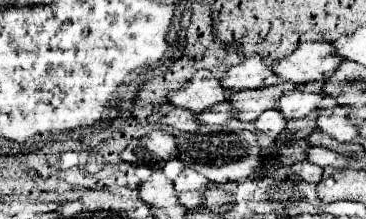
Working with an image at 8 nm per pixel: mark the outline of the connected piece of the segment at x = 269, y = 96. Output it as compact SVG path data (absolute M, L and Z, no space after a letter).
M281 83L269 87L255 89L255 91L237 91L229 97L229 103L235 109L235 119L237 121L253 121L263 113L265 109L275 107L275 99L289 91L295 89L293 83Z

